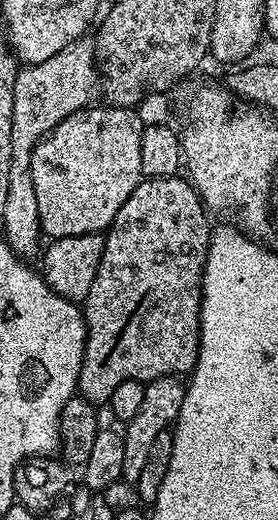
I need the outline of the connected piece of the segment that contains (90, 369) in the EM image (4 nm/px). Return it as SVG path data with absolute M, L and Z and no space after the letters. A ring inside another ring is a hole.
M181 176L145 178L137 185L135 192L131 192L131 196L127 196L127 200L123 200L123 208L119 208L119 212L115 212L113 222L104 235L103 260L99 260L99 272L95 272L91 292L87 292L83 303L85 351L77 381L80 397L101 408L108 403L111 392L115 392L115 388L119 388L119 384L123 384L127 380L147 383L166 376L185 376L192 371L193 365L197 363L197 347L201 344L201 271L209 255L209 239L211 237L209 221L211 221L210 215L202 203L197 189L193 187L192 182Z

